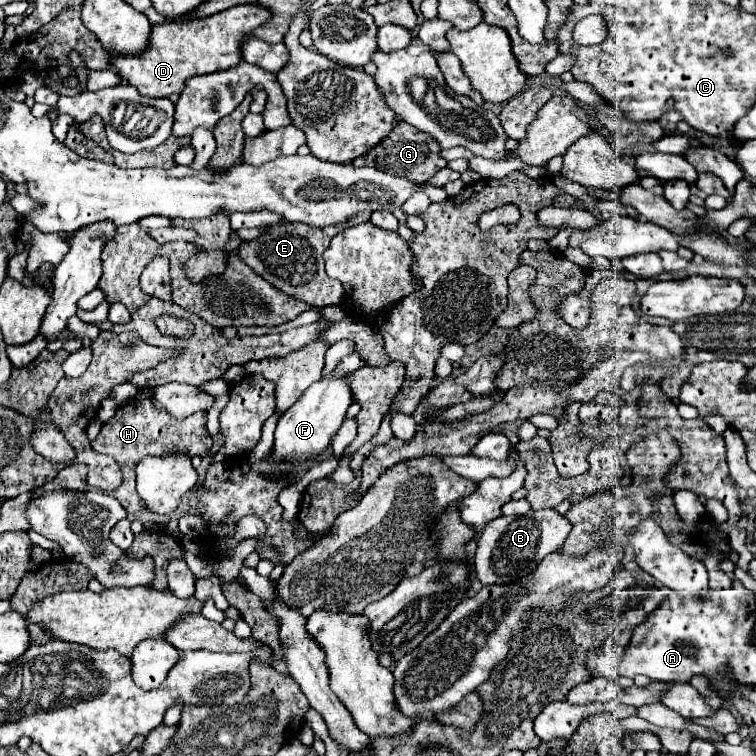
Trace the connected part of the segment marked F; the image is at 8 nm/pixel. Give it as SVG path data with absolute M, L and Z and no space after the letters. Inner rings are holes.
M358 353L346 355L340 359L332 375L322 377L320 383L310 385L304 395L280 417L276 433L274 433L274 461L294 461L304 463L316 455L320 455L332 441L336 429L342 425L348 407L352 405L352 389L348 383L348 375L356 369L364 367L364 359Z

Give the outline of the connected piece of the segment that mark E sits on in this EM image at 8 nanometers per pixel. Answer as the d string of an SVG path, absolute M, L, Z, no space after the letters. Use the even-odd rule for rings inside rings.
M360 212L347 223L340 225L328 225L328 227L310 227L304 223L288 223L280 221L276 225L270 225L268 231L254 241L246 241L238 247L240 259L260 277L270 281L276 289L304 301L312 303L312 307L326 307L326 305L338 305L344 297L344 287L340 281L332 281L324 271L322 253L328 247L330 239L344 231L348 226L358 225L370 220L371 212Z

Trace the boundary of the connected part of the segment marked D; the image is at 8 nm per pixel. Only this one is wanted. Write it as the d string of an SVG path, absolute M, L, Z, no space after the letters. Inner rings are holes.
M236 5L226 11L184 21L164 21L152 25L148 47L140 55L112 55L114 71L136 87L144 97L168 97L180 93L188 77L206 75L240 63L240 43L252 29L268 19L268 11L256 5Z

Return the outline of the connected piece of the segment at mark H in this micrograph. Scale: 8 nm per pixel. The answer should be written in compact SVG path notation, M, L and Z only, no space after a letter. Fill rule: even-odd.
M132 399L126 405L120 405L110 421L106 421L94 441L90 441L92 449L98 453L106 453L114 457L120 463L120 469L124 473L122 485L116 489L116 499L122 503L122 507L128 513L140 513L138 507L138 495L136 495L136 477L134 469L136 463L146 455L166 455L170 451L186 453L188 457L200 455L206 457L212 447L212 437L206 429L206 413L198 411L186 419L172 417L156 399Z

